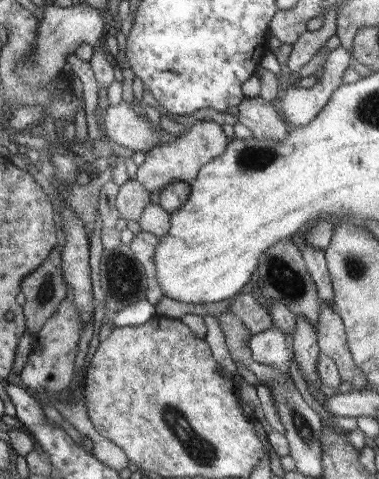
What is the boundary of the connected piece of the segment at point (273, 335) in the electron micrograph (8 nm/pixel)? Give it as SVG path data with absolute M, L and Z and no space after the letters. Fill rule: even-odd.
M273 324L262 333L250 334L246 345L252 361L288 373L291 358L287 347L290 340Z

